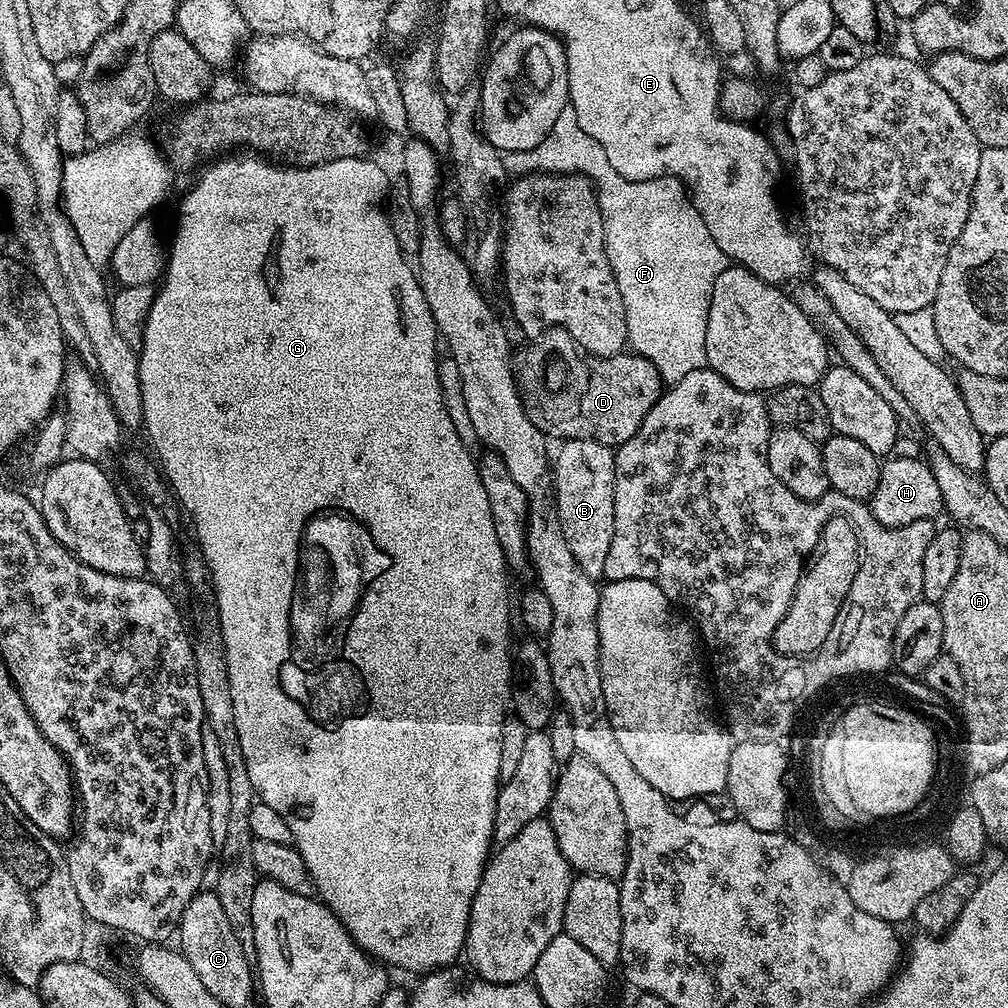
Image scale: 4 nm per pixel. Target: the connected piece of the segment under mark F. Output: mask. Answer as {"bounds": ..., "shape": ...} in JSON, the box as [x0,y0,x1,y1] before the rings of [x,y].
{"bounds":[503,106,729,386],"shape":[[[571,106],[564,107],[541,144],[526,151],[507,152],[503,155],[509,175],[534,173],[580,174],[592,181],[596,202],[604,227],[606,253],[612,267],[617,288],[625,303],[627,347],[635,355],[644,356],[658,370],[661,381],[671,386],[686,378],[690,370],[698,370],[708,363],[706,358],[706,322],[714,282],[722,270],[729,267],[727,256],[718,250],[718,242],[710,238],[706,222],[692,206],[692,201],[681,181],[675,176],[659,176],[653,180],[627,180],[606,162],[606,150],[578,126],[578,118]]]}

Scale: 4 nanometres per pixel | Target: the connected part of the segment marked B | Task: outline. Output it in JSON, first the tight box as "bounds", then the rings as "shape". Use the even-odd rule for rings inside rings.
{"bounds":[554,440,616,581],"shape":[[[560,440],[558,446],[560,446],[560,449],[557,452],[555,449],[554,452],[554,496],[556,492],[556,513],[554,513],[554,516],[558,521],[558,527],[562,530],[562,534],[566,538],[566,546],[570,546],[570,554],[574,554],[574,562],[578,562],[578,566],[582,566],[582,570],[586,570],[589,578],[599,581],[606,570],[606,554],[610,554],[610,542],[614,542],[614,466],[616,465],[616,454],[609,445],[598,442],[597,440]]]}

